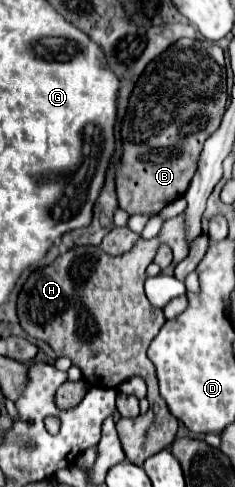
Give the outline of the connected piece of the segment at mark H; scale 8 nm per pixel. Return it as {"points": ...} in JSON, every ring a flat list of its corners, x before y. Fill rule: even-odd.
{"points":[[183,216,167,220,155,238,141,238,135,244,135,250,119,256,119,260,105,254,99,246,75,246,57,256,51,264,33,270,17,298,21,328,29,336,47,342,57,356,69,356,83,372,87,384,115,388,131,376,141,376,145,380,151,402,151,426,147,426,143,438,131,438,129,426,127,430,117,428,121,444,125,444,123,450,127,460,139,466,143,466,149,456,171,446,177,434,177,418,167,410,157,388,155,366,151,366,151,360,145,354,149,342,165,324,163,310,151,306,143,294,145,270,153,262,161,244,167,244,173,250,175,264,187,258],[155,402,157,416,153,412],[131,442,141,442,141,446,129,446]]}

